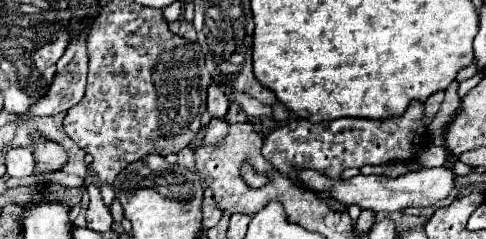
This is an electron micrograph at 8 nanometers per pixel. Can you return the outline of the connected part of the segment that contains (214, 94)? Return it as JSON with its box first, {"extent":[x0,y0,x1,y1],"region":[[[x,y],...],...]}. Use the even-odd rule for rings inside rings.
{"extent":[208,84,230,118],"region":[[[210,84],[210,88],[208,88],[208,112],[210,112],[210,116],[224,118],[228,112],[228,106],[230,106],[230,102],[226,100],[224,92],[216,84]]]}

